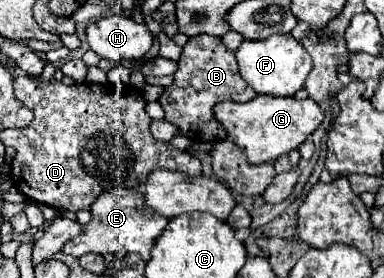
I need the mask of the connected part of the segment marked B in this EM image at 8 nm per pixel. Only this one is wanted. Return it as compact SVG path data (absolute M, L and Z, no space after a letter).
M198 34L190 38L178 60L178 70L174 74L172 86L168 86L158 98L166 112L166 120L176 124L178 132L188 136L190 140L224 140L226 130L222 130L222 124L214 118L212 108L226 98L232 98L236 102L246 102L254 98L254 90L250 90L250 86L246 86L246 82L242 82L240 78L234 52L230 52L220 38L210 38L208 34Z

